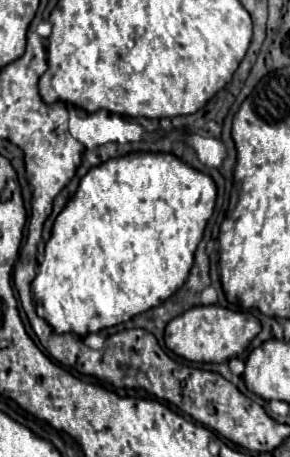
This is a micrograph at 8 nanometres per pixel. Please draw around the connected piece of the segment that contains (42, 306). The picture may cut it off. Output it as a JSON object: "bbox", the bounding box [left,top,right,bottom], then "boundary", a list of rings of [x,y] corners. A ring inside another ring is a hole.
{"bbox":[31,152,217,336],"boundary":[[[131,152],[131,154],[119,156],[119,158],[111,158],[103,164],[99,164],[99,166],[91,168],[81,178],[73,198],[67,200],[67,204],[63,206],[63,210],[55,218],[53,228],[51,228],[51,236],[45,242],[43,260],[39,262],[37,274],[31,282],[31,296],[33,296],[33,306],[35,306],[37,316],[43,318],[55,332],[73,332],[77,336],[85,336],[85,334],[99,332],[103,328],[127,322],[141,312],[147,312],[155,306],[161,306],[161,302],[165,302],[171,294],[175,294],[185,284],[185,280],[189,276],[189,270],[193,266],[195,248],[201,242],[207,220],[211,218],[213,208],[215,208],[215,194],[217,194],[217,188],[215,188],[215,182],[213,182],[211,176],[197,172],[193,166],[189,166],[187,162],[183,162],[181,158],[177,158],[175,154],[169,154],[169,152],[157,152],[157,154],[153,154],[153,152]]]}

